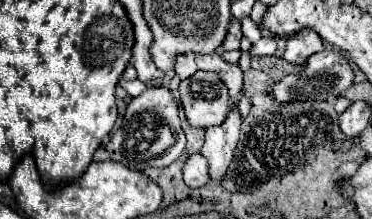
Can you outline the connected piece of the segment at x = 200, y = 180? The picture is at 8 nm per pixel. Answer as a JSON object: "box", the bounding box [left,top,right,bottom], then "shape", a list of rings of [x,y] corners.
{"box":[183,153,209,187],"shape":[[[201,153],[191,155],[183,165],[183,177],[189,187],[203,187],[209,181],[209,171],[205,157]]]}

